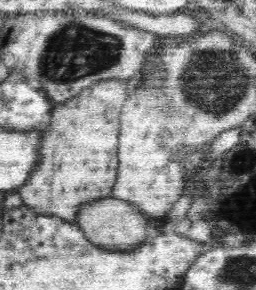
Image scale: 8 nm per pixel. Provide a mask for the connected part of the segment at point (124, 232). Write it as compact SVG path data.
M111 196L87 202L77 213L77 223L87 239L104 250L137 250L149 239L151 229L147 229L147 216L137 211L129 202L119 201Z

